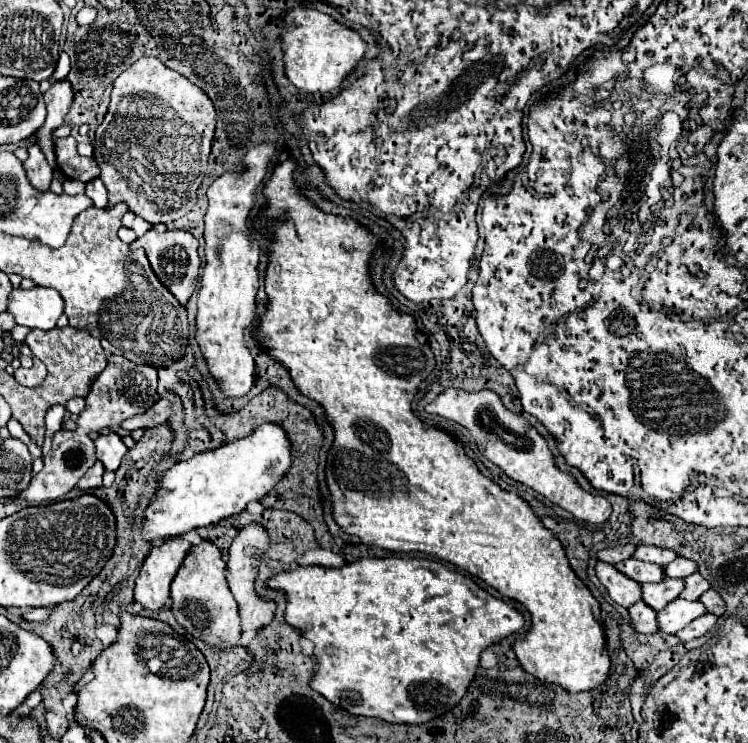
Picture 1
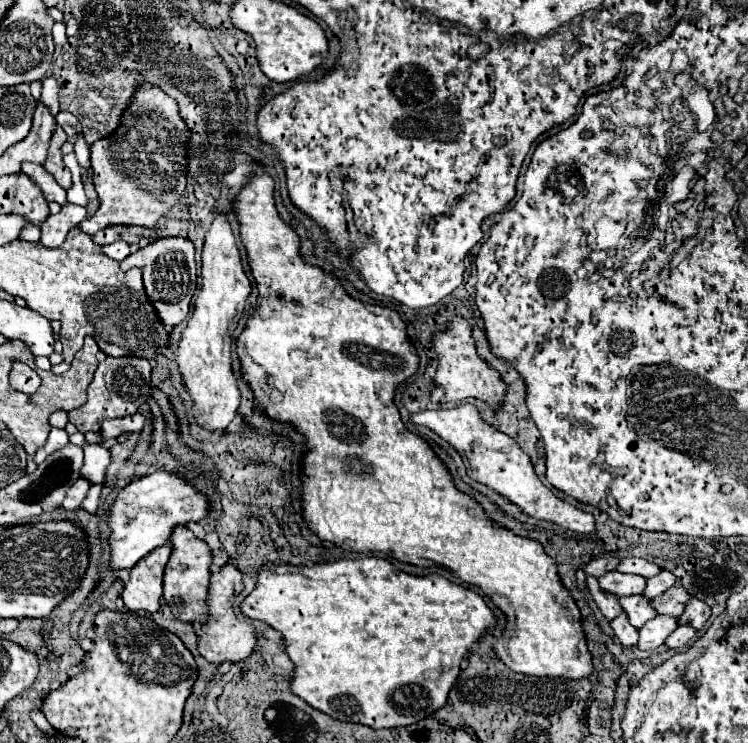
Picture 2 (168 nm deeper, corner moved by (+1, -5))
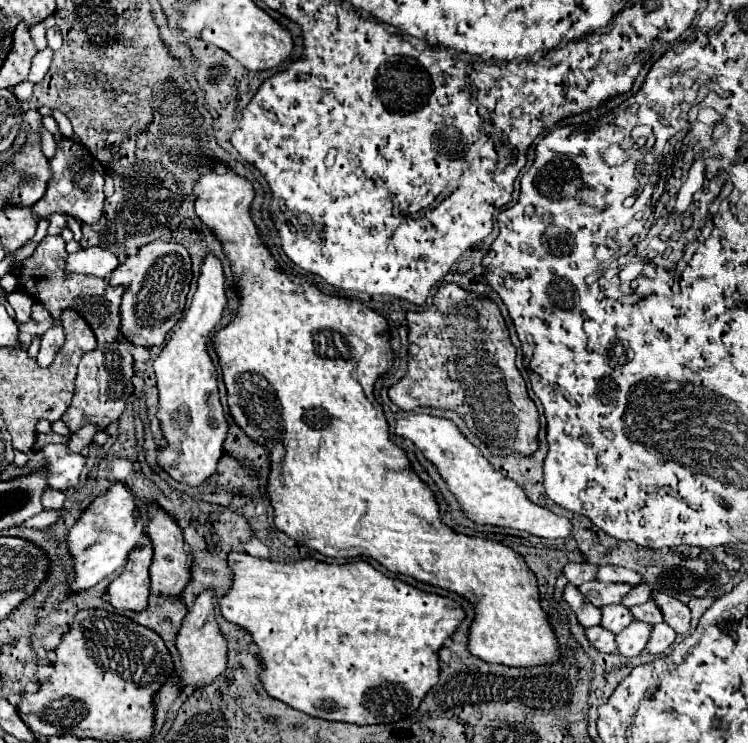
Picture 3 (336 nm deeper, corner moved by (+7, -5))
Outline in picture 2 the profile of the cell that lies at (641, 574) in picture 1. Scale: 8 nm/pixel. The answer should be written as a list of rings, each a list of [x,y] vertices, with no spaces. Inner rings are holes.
[[[617,570],[607,572],[599,578],[599,586],[605,592],[611,592],[615,596],[627,596],[627,594],[641,594],[645,590],[645,578],[637,574],[621,574]]]

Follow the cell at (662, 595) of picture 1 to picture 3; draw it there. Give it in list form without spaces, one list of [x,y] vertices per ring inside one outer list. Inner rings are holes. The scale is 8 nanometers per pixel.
[[[609,604],[609,606],[603,606],[601,608],[603,612],[603,620],[601,620],[601,626],[603,628],[609,628],[611,632],[621,632],[625,626],[629,626],[633,622],[633,614],[627,606],[623,604]]]

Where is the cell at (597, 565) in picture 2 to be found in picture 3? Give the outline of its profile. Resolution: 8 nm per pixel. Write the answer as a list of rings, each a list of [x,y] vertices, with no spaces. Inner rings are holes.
[[[581,562],[581,564],[567,564],[563,574],[567,576],[567,580],[575,586],[581,586],[583,582],[595,580],[597,576],[597,566],[589,564],[589,562]]]

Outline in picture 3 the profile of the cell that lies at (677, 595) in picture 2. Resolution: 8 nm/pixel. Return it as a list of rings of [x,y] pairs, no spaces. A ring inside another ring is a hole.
[[[649,600],[645,604],[639,604],[635,608],[631,608],[635,620],[641,620],[641,622],[649,622],[649,624],[659,624],[663,622],[663,612],[659,610],[659,606],[655,604],[655,600]]]

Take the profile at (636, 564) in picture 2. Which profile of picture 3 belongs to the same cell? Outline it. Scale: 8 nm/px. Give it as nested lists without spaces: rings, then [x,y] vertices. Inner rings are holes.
[[[599,566],[597,580],[601,580],[601,582],[627,582],[627,584],[635,586],[643,580],[643,576],[631,568],[623,568],[623,566]]]

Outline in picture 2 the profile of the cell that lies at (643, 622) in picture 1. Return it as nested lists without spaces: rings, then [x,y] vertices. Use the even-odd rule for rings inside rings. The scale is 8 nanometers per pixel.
[[[625,614],[611,620],[611,628],[613,628],[615,638],[619,640],[619,644],[623,644],[623,646],[635,646],[637,644],[637,628],[633,628],[629,624]]]

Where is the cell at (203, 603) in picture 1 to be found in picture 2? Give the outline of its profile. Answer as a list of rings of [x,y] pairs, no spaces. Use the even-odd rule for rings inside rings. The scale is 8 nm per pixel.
[[[177,526],[173,536],[171,536],[171,546],[173,546],[173,552],[171,552],[171,558],[165,566],[165,576],[163,576],[163,598],[167,602],[167,606],[171,606],[173,614],[179,618],[179,620],[185,620],[185,622],[197,622],[197,624],[203,624],[205,618],[207,618],[207,604],[205,604],[205,598],[207,598],[207,590],[209,590],[209,566],[211,566],[211,550],[209,546],[199,540],[187,526]]]

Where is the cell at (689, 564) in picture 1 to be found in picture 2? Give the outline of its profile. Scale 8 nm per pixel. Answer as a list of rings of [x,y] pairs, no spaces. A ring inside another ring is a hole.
[[[661,570],[657,576],[653,576],[653,578],[647,580],[647,586],[645,586],[645,590],[643,590],[643,596],[651,600],[651,598],[659,596],[661,592],[669,590],[675,582],[677,582],[677,578],[675,578],[673,574],[669,574],[667,570]]]

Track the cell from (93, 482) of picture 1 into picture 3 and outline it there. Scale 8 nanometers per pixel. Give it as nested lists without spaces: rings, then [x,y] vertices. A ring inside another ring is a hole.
[[[49,490],[43,494],[43,508],[63,508],[65,502],[65,492],[63,490]]]

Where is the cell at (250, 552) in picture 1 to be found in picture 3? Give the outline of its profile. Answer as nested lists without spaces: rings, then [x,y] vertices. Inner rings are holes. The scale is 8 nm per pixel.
[[[209,588],[197,596],[193,602],[193,608],[187,612],[183,626],[177,636],[177,650],[181,652],[181,662],[183,662],[183,672],[181,672],[181,686],[193,686],[193,688],[203,688],[211,684],[219,674],[225,672],[227,668],[227,658],[229,658],[229,648],[227,648],[227,636],[221,632],[215,612],[213,612],[213,600],[215,592]]]

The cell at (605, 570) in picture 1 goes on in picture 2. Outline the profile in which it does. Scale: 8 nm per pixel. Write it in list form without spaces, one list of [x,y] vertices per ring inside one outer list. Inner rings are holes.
[[[587,576],[587,588],[589,588],[591,598],[595,600],[597,608],[601,610],[601,614],[603,614],[607,620],[613,620],[613,618],[617,618],[617,616],[621,614],[621,606],[619,606],[619,602],[617,602],[617,596],[603,592],[603,590],[599,588],[599,584],[597,584],[597,578]]]

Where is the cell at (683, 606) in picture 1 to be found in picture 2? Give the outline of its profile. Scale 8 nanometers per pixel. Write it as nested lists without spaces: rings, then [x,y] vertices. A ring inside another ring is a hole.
[[[655,616],[653,620],[649,620],[649,624],[639,628],[637,648],[639,650],[655,650],[655,648],[659,648],[665,642],[665,638],[677,626],[679,626],[677,618],[673,618],[673,616]]]

